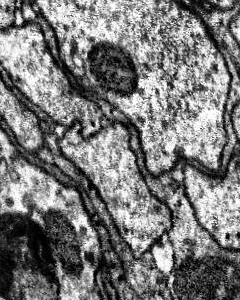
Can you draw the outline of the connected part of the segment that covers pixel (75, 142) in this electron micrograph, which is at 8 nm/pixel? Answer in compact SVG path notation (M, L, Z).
M111 121L107 127L103 127L99 133L91 135L89 139L81 137L81 125L73 123L59 139L59 149L93 183L99 197L105 201L107 211L121 239L131 247L137 259L147 249L151 249L151 245L157 243L159 237L171 227L171 211L145 185L137 169L135 153L129 147L129 131L123 123Z

